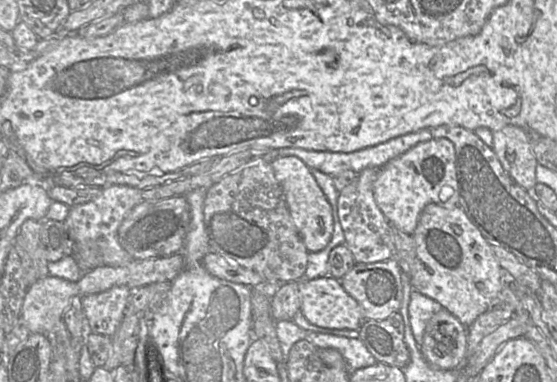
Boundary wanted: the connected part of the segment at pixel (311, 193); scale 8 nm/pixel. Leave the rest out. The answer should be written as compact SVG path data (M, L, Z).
M284 155L271 161L292 218L309 252L318 252L326 248L333 234L332 208L323 191L316 182L310 168L298 157Z

